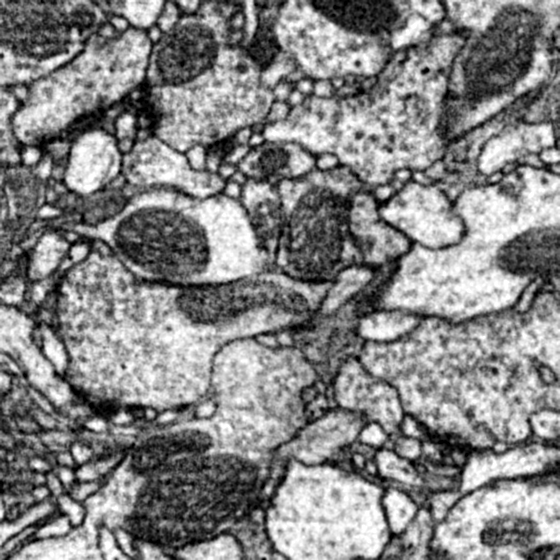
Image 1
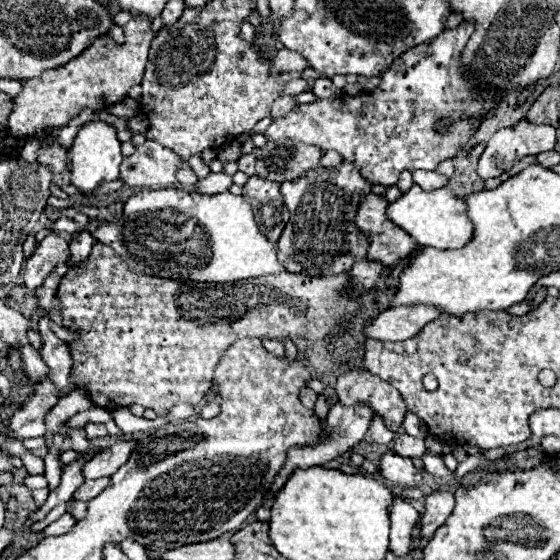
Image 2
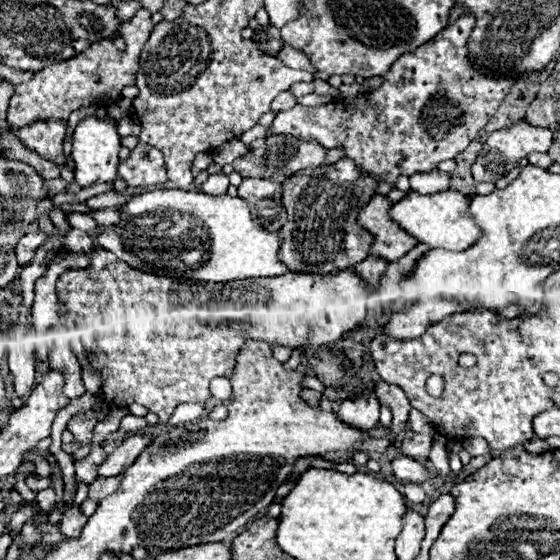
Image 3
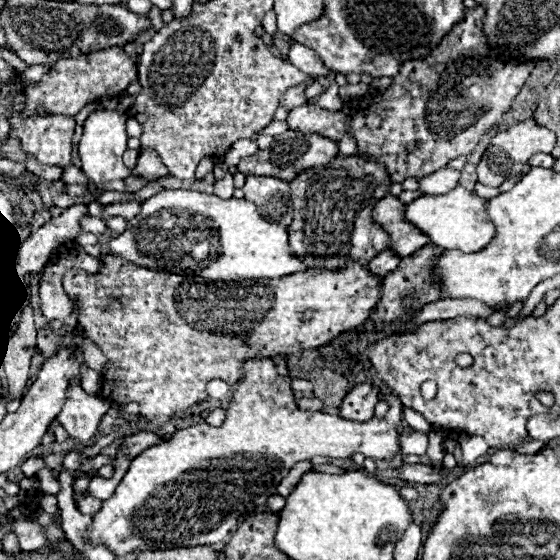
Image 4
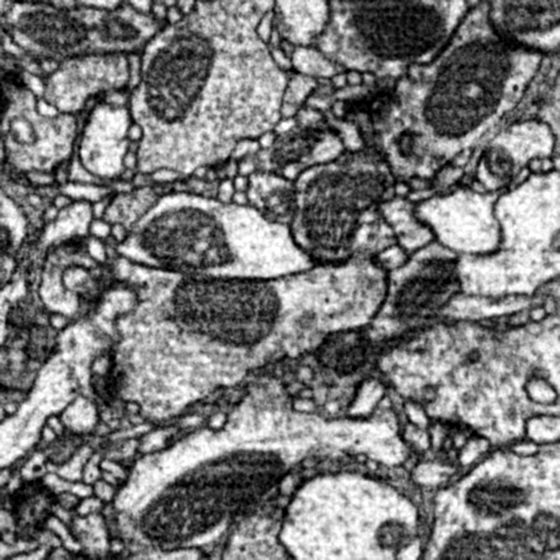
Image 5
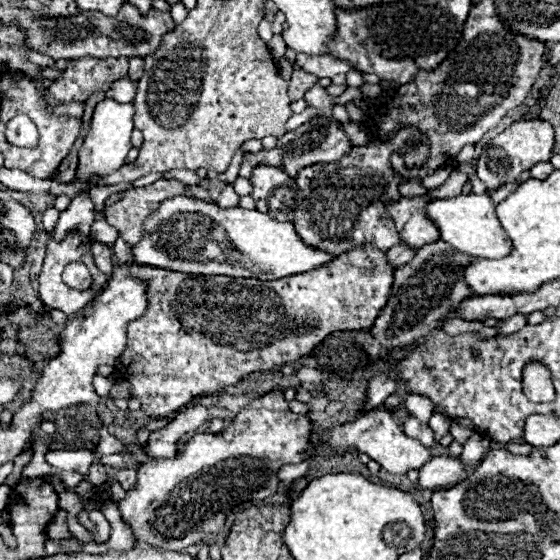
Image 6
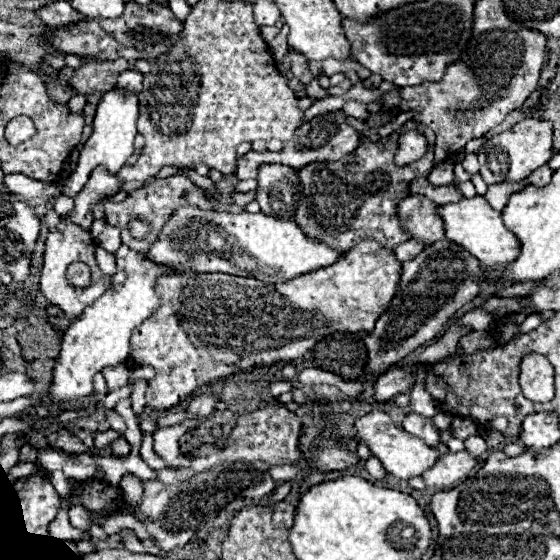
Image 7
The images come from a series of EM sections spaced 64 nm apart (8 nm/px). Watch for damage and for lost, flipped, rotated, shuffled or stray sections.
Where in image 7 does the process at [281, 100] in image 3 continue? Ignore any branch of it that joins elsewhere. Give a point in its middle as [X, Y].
[300, 66]

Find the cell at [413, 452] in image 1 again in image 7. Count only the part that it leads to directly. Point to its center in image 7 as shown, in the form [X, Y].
[414, 424]

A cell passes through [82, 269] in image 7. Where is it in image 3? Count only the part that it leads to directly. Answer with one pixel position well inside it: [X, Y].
[160, 340]

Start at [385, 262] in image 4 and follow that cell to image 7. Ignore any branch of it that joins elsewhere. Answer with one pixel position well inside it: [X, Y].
[409, 250]

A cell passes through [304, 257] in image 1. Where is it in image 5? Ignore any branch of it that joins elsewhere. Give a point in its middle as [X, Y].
[337, 205]

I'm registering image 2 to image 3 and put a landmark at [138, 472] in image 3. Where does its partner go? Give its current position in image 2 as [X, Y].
[133, 472]

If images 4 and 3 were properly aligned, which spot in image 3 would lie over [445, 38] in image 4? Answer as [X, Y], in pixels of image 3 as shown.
[440, 38]

